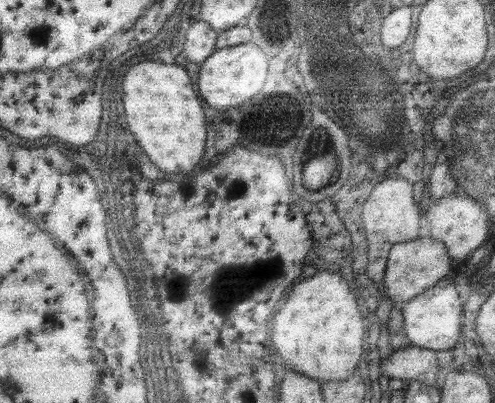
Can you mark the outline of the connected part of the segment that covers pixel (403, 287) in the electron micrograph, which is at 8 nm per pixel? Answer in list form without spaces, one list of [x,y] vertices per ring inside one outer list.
[[[428,236],[418,237],[407,242],[393,244],[388,250],[386,267],[382,278],[385,296],[391,303],[401,304],[432,288],[438,280],[445,278],[454,262],[446,248]]]

